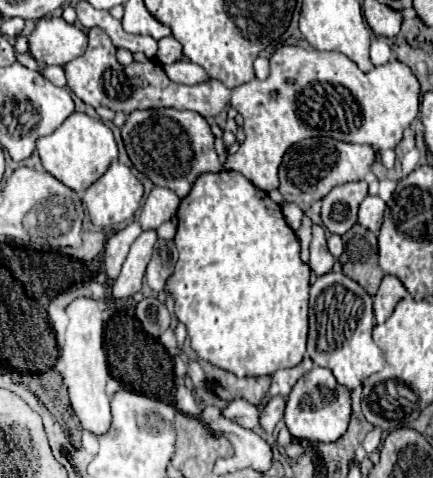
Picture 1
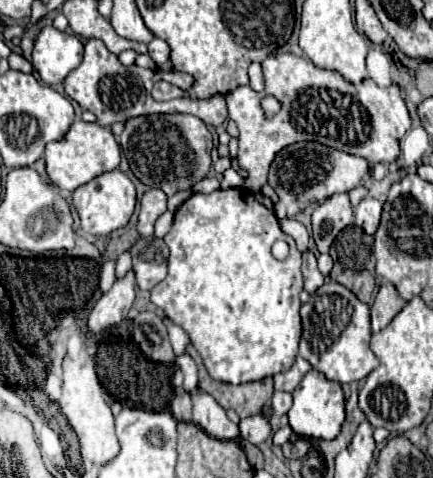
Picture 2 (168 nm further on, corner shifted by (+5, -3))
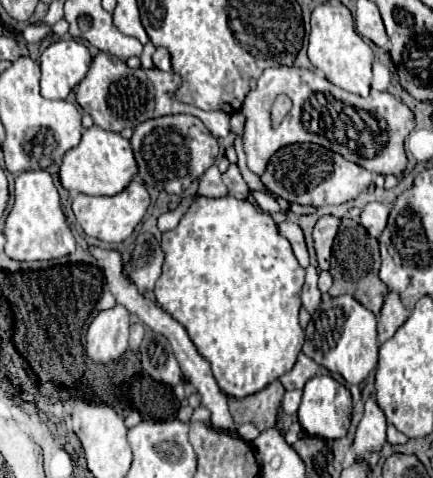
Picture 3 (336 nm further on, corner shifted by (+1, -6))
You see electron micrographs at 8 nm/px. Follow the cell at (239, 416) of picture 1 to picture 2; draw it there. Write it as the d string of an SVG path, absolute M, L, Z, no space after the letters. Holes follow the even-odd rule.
M253 415L253 417L241 419L239 429L241 429L241 437L253 445L265 443L271 435L271 425L263 415Z

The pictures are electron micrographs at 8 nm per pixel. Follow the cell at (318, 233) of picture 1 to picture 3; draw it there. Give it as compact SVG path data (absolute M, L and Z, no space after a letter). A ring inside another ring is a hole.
M309 266L307 268L307 278L305 278L305 286L303 286L303 294L301 294L301 300L303 300L303 306L309 310L309 312L315 312L319 302L321 302L321 290L317 286L317 278L319 278L319 272L315 266Z

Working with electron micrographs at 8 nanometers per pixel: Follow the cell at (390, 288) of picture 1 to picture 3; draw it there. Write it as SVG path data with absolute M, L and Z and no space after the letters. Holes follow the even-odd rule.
M389 292L387 298L385 298L385 302L383 302L379 320L377 320L379 342L389 340L389 338L397 332L397 328L399 328L407 318L409 318L409 310L403 306L399 294Z

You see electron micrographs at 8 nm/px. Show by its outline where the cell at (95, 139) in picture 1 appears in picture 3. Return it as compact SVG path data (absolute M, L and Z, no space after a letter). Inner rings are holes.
M91 126L83 132L79 146L65 152L61 160L61 168L59 168L59 180L63 188L67 188L73 194L81 192L89 196L97 196L97 194L113 196L131 182L135 172L137 172L137 164L135 164L129 140L125 140L117 132Z

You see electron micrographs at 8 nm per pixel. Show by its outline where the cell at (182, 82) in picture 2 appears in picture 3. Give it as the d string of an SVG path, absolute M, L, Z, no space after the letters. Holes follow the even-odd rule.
M99 52L93 58L93 64L87 72L87 76L77 84L77 102L79 106L91 114L95 126L103 128L103 130L111 130L111 132L121 132L123 128L135 128L137 124L149 120L149 118L157 118L157 116L165 116L165 114L193 114L197 116L207 130L215 136L215 138L225 138L231 132L229 120L231 116L223 110L201 110L197 106L187 106L175 100L167 100L163 102L155 102L155 84L149 78L149 72L139 68L133 70L129 68L123 60L107 54L107 52Z

